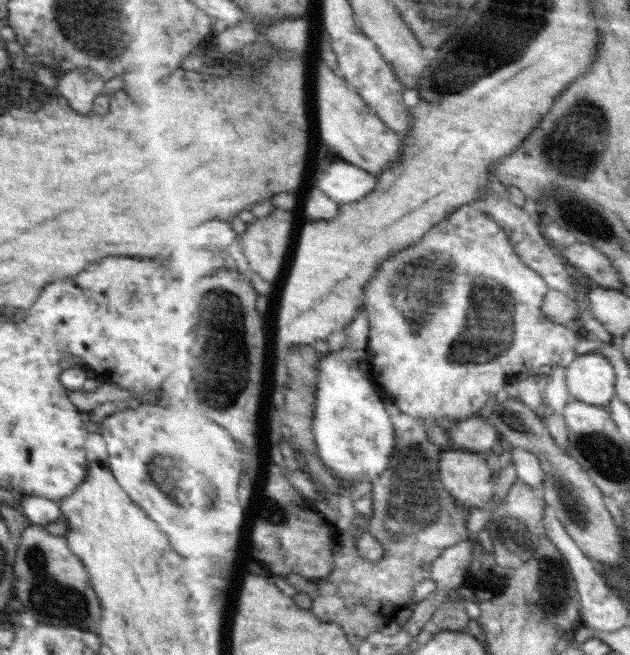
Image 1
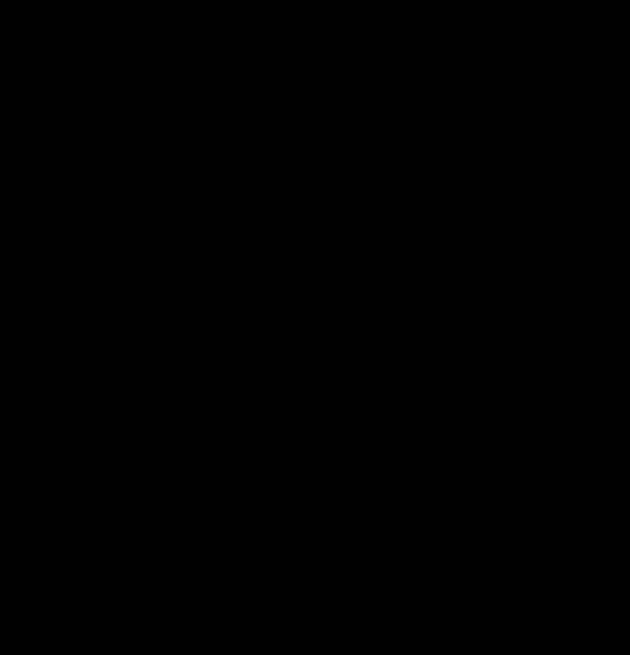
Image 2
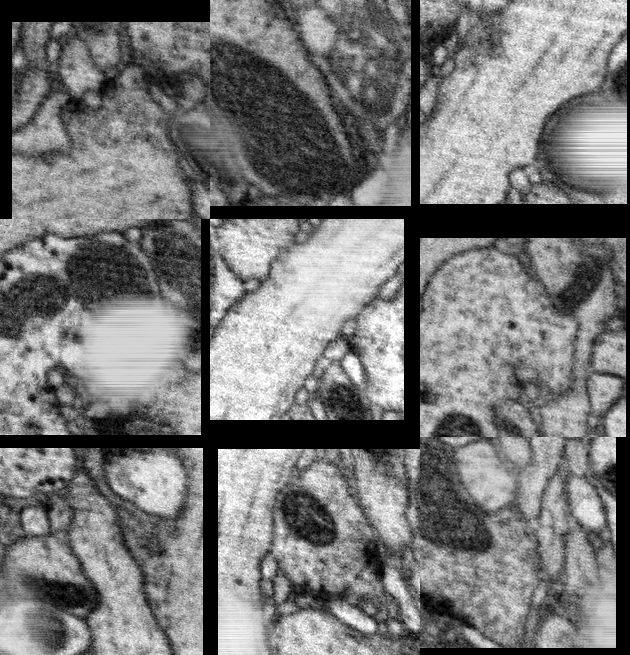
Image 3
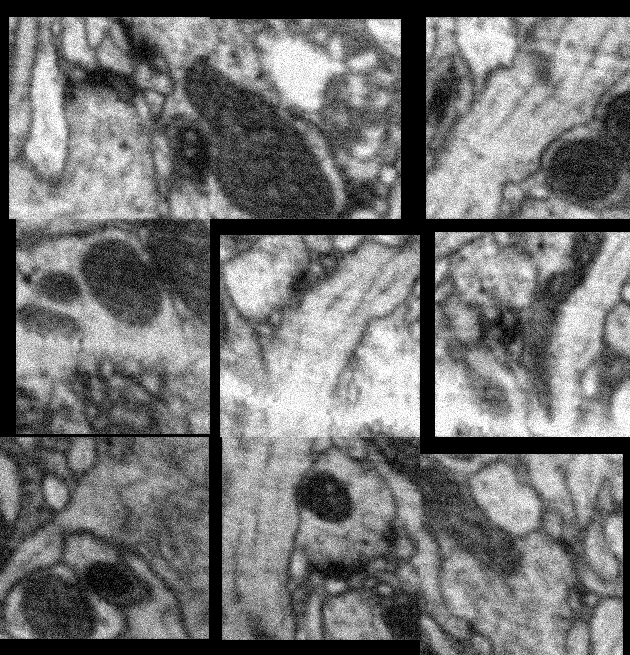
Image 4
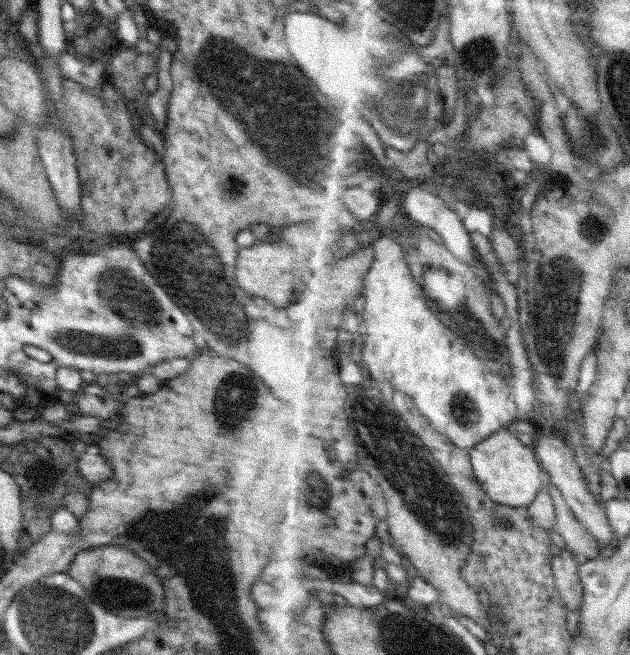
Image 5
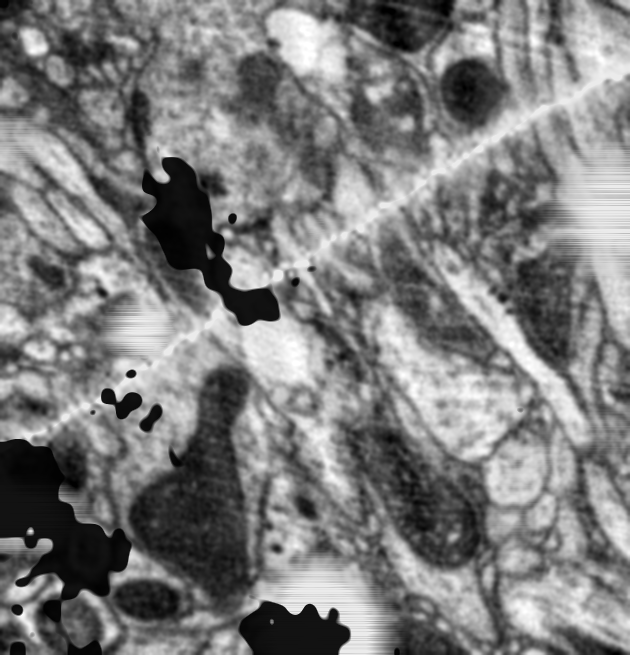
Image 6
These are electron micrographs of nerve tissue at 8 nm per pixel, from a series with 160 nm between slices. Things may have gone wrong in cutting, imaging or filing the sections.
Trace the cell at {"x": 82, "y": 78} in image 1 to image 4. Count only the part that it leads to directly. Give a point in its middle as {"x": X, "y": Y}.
{"x": 74, "y": 46}

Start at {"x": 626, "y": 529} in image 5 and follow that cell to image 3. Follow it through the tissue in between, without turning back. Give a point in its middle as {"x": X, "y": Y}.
{"x": 585, "y": 504}

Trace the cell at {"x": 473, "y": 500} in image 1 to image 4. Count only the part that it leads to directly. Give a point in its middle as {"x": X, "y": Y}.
{"x": 503, "y": 500}

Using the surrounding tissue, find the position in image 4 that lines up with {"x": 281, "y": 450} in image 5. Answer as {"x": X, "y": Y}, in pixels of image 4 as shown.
{"x": 291, "y": 444}

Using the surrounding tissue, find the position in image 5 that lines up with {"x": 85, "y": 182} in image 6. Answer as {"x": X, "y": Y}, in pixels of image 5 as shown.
{"x": 98, "y": 180}

